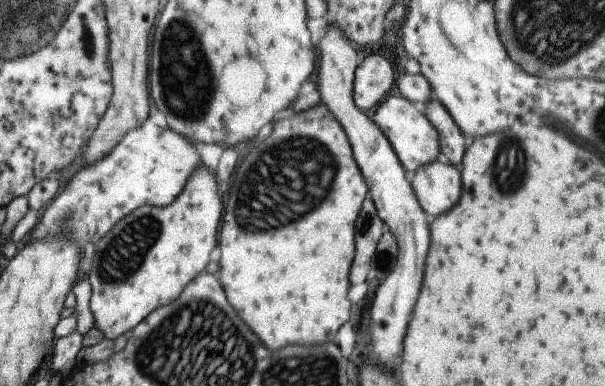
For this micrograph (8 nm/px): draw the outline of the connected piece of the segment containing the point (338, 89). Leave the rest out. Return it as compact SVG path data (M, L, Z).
M327 22L326 32L317 43L318 55L318 82L316 90L320 100L326 104L326 108L344 129L352 146L353 158L360 168L362 180L366 180L369 196L372 199L378 218L392 233L397 245L397 257L386 280L380 282L376 288L374 300L372 300L372 358L380 366L392 366L396 354L402 350L402 338L406 332L406 322L412 310L412 304L416 300L420 280L422 280L422 268L424 268L424 256L428 248L429 226L424 218L411 184L404 178L404 169L397 161L395 152L390 143L383 136L380 129L371 121L370 113L358 110L352 98L352 83L354 71L360 59L356 56L354 47L342 29Z

